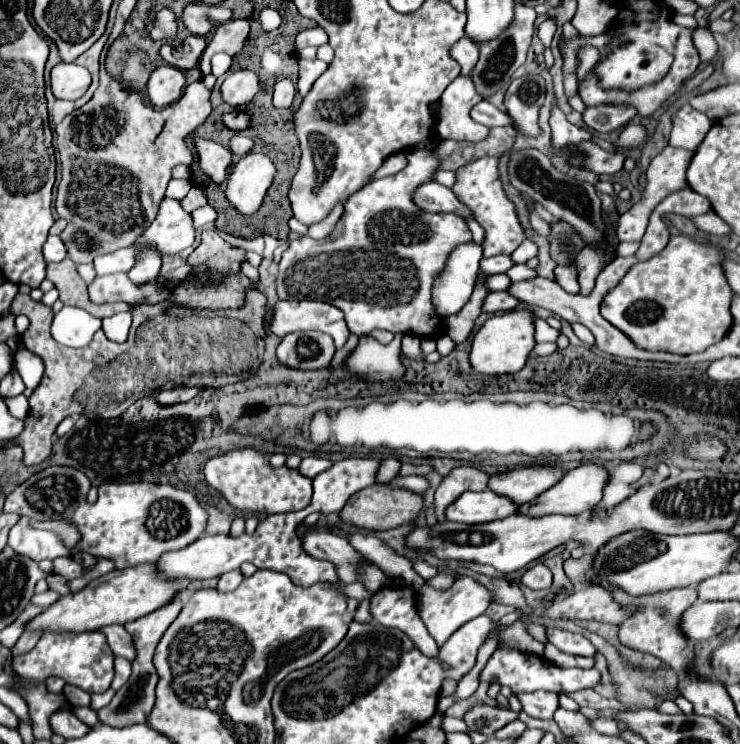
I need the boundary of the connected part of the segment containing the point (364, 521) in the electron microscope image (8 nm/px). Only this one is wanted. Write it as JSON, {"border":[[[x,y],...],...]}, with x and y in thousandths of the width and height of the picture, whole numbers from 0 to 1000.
{"border":[[[505,651],[473,667],[468,680],[459,685],[459,696],[476,707],[495,710],[495,712],[527,712],[541,704],[557,702],[570,683],[568,664],[557,664],[543,656],[532,656],[527,651]]]}

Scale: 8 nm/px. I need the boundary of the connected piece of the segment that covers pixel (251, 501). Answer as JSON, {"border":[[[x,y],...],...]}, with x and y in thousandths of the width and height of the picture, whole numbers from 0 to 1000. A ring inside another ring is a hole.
{"border":[[[343,599],[322,602],[303,613],[284,616],[276,626],[276,640],[281,653],[297,661],[303,672],[324,688],[343,688],[357,694],[397,688],[397,685],[414,683],[422,672],[422,645],[416,645],[397,629],[365,626],[362,613]]]}

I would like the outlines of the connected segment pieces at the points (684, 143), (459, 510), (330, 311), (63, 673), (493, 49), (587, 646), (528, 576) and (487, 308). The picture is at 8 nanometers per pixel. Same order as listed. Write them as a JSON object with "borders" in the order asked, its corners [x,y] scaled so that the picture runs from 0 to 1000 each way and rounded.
{"borders":[[[[924,140],[911,156],[908,156],[908,180],[905,180],[905,196],[935,202],[951,188],[951,180],[957,172],[962,172],[962,161],[954,159],[949,151],[938,148],[932,140]]],[[[662,659],[651,661],[627,661],[614,677],[603,683],[603,699],[608,702],[624,702],[624,704],[649,704],[649,702],[665,702],[684,696],[695,691],[700,680],[692,672],[681,672],[681,667],[673,667]]],[[[378,403],[368,411],[362,438],[373,438],[373,452],[381,454],[397,444],[432,444],[451,454],[453,466],[465,468],[473,444],[462,417],[430,403]]],[[[130,847],[130,849],[111,849],[111,852],[73,852],[62,849],[51,860],[51,866],[30,882],[22,882],[16,887],[16,898],[32,909],[43,911],[49,917],[59,917],[65,909],[81,909],[86,917],[100,919],[116,930],[143,930],[151,919],[154,911],[154,898],[151,898],[151,876],[143,866],[143,855]]],[[[697,8],[695,11],[695,27],[686,35],[686,40],[668,51],[668,54],[657,54],[649,59],[649,81],[643,83],[641,94],[638,94],[638,110],[643,116],[643,124],[651,132],[665,129],[668,124],[673,124],[681,113],[686,113],[692,108],[692,99],[711,83],[711,73],[716,67],[719,59],[719,48],[722,48],[722,30],[724,30],[724,16],[719,11],[711,8]]],[[[741,844],[741,860],[751,871],[757,871],[757,874],[762,874],[768,879],[805,882],[805,871],[786,852],[773,852],[773,849],[762,849],[762,847],[754,847],[754,844]]],[[[727,755],[708,769],[705,785],[711,785],[719,793],[738,793],[738,790],[746,788],[746,769],[743,769],[741,761]]],[[[662,392],[654,406],[651,406],[651,419],[654,422],[670,422],[670,419],[684,419],[700,411],[703,403],[689,398],[686,392]]]]}

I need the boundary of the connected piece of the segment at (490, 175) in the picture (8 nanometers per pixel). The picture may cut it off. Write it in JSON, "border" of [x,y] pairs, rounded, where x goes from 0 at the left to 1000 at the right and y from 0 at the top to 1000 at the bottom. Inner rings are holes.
{"border":[[[654,210],[619,226],[616,247],[611,255],[616,258],[622,272],[635,280],[635,285],[641,288],[641,296],[654,306],[654,323],[651,323],[654,347],[673,344],[673,341],[692,341],[703,331],[703,325],[708,323],[708,309],[697,293],[695,274],[684,266],[678,255],[670,210]]]}

